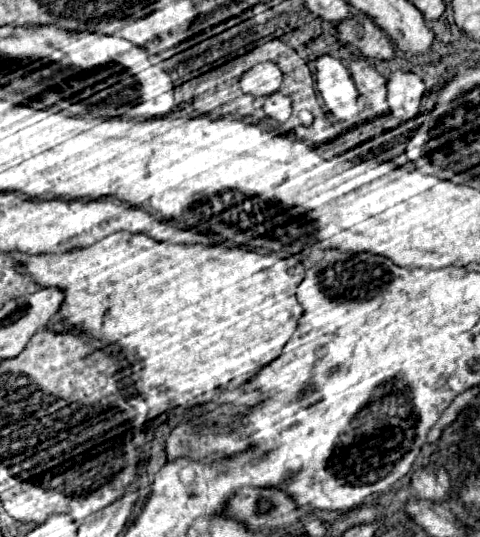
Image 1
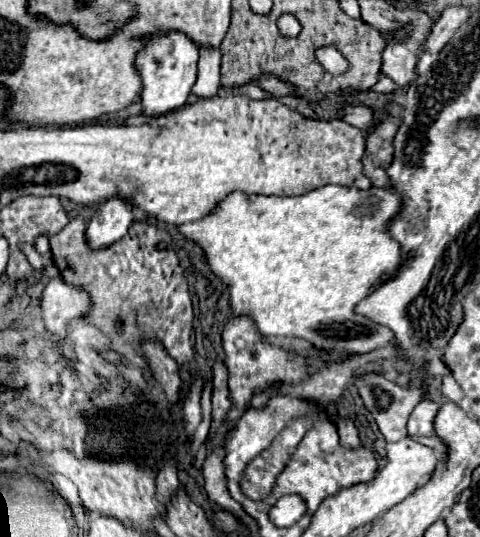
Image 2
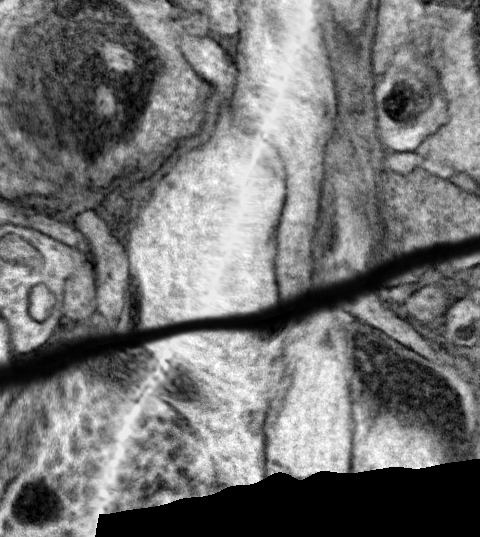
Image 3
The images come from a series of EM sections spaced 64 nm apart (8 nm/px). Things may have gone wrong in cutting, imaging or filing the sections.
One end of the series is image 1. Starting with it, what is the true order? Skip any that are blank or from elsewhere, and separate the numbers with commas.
1, 3, 2

